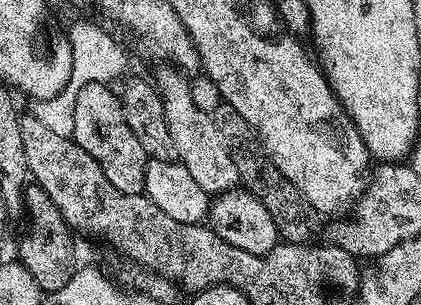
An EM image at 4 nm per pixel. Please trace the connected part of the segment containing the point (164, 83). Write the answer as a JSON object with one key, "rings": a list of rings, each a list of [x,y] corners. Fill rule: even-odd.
{"rings":[[[160,67],[154,76],[154,84],[164,104],[166,127],[170,127],[170,139],[176,148],[176,157],[186,167],[186,171],[190,171],[198,187],[202,187],[202,191],[209,195],[227,193],[237,188],[240,176],[234,167],[234,159],[230,159],[230,151],[226,151],[226,143],[222,143],[222,135],[218,135],[212,114],[202,111],[190,99],[189,78],[175,67]]]}

